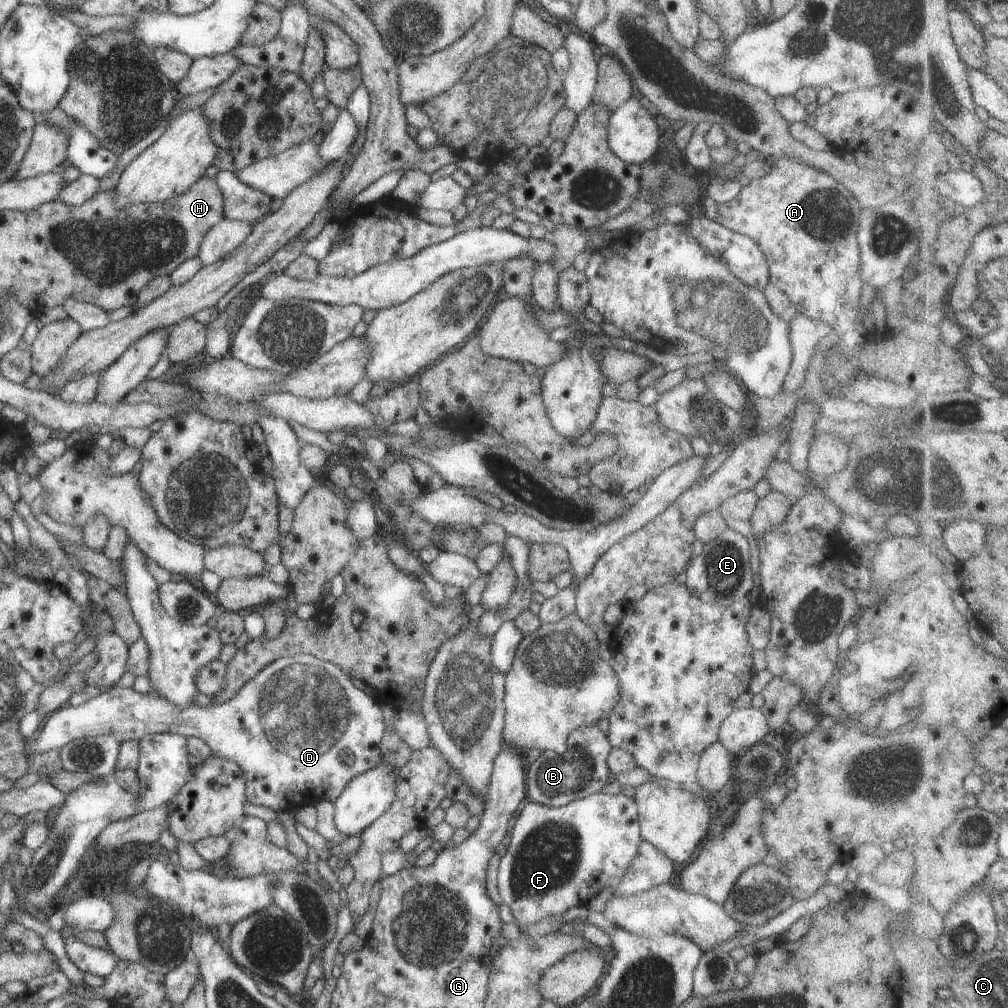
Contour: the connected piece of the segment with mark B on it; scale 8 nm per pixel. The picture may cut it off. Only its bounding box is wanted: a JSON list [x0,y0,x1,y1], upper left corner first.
[524,724,611,807]

